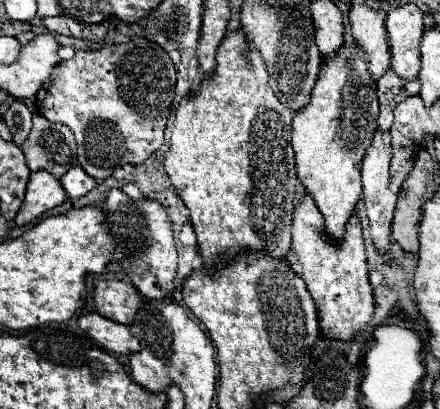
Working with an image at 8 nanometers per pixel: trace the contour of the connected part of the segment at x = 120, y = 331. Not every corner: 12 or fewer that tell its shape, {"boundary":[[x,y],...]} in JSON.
{"boundary":[[98,312],[78,318],[78,326],[106,352],[132,354],[140,344],[128,326]]}

